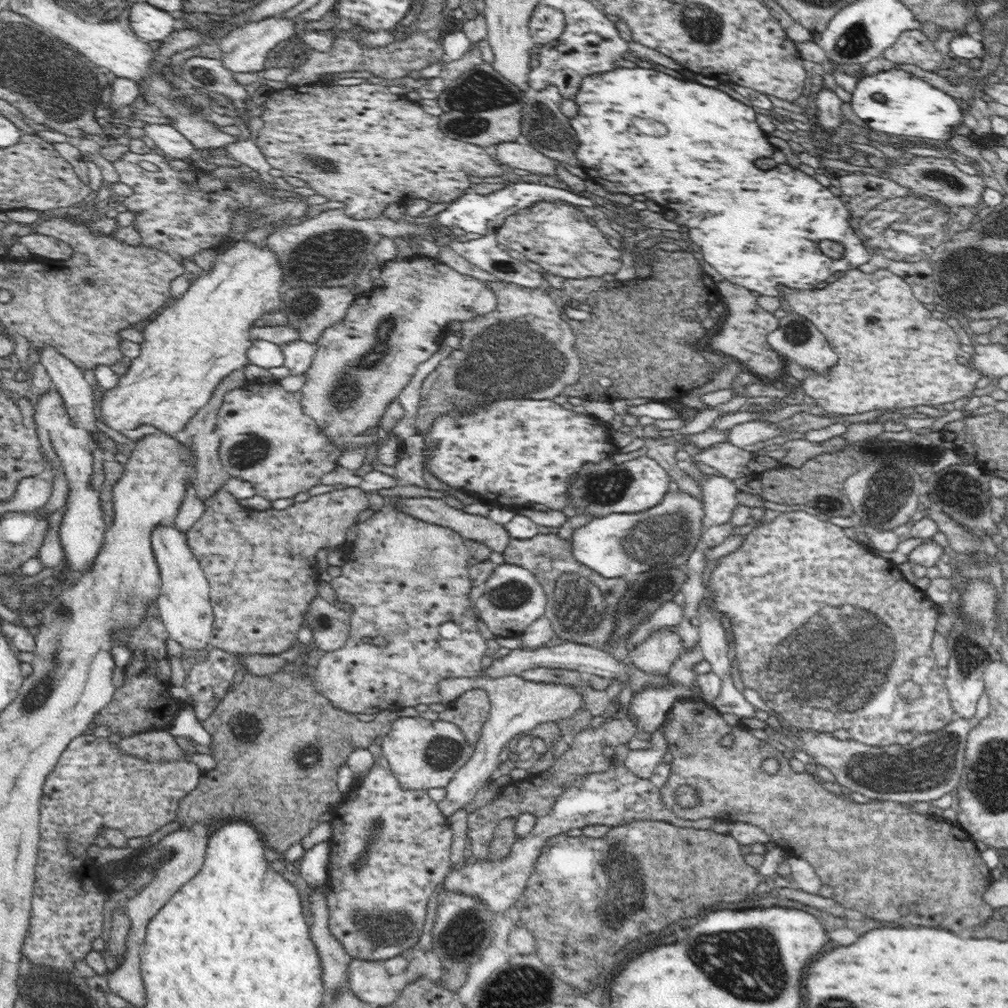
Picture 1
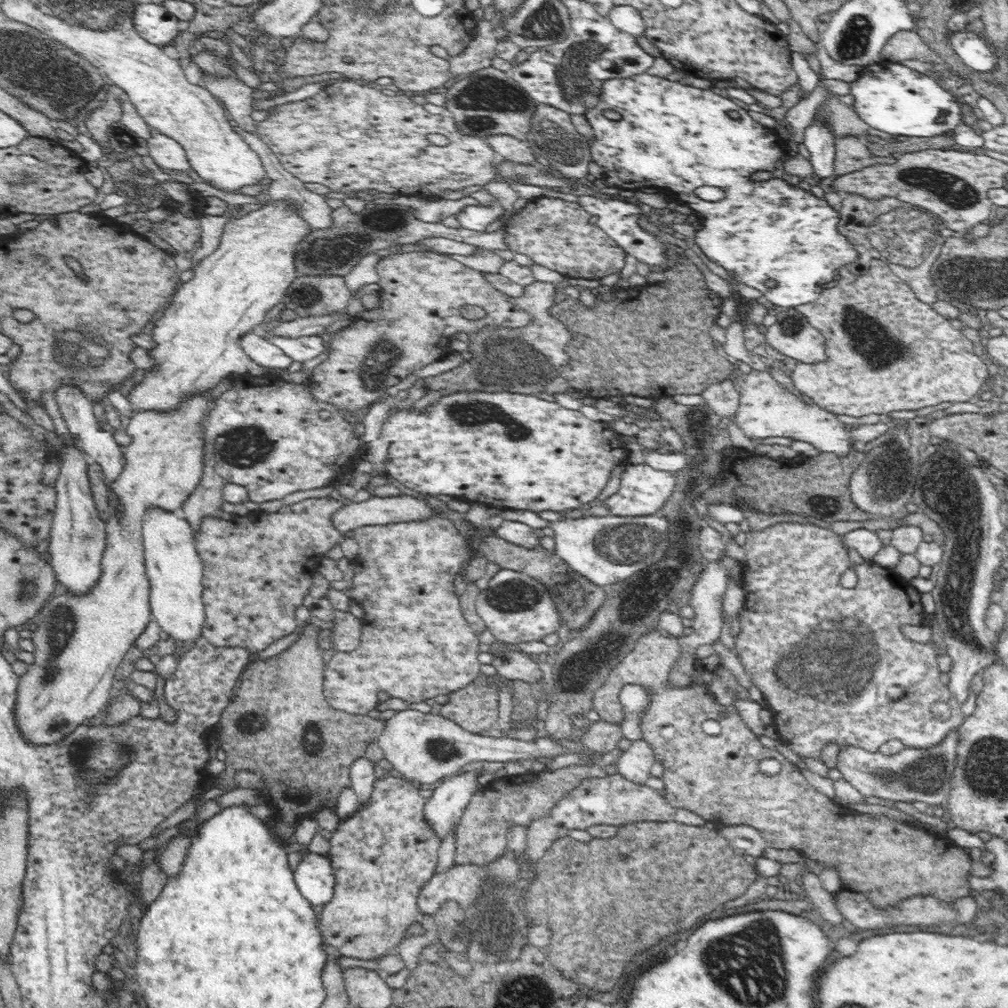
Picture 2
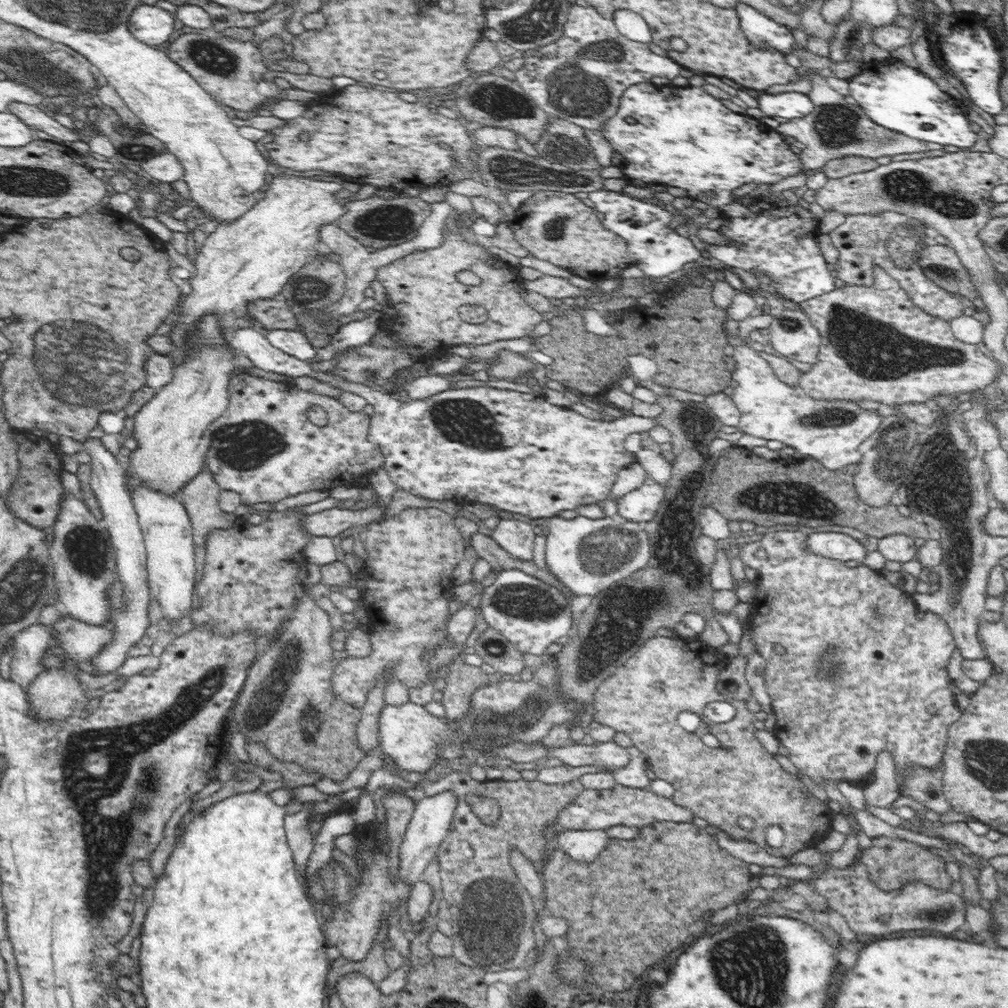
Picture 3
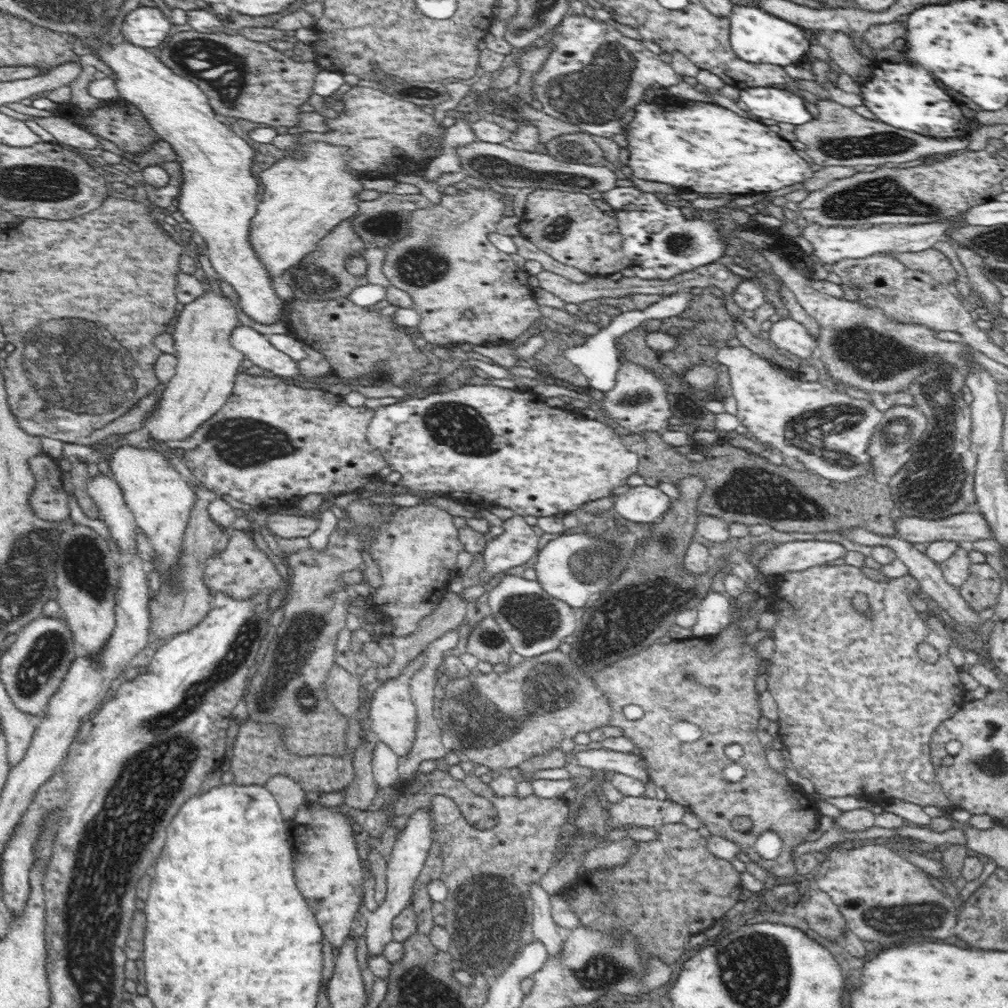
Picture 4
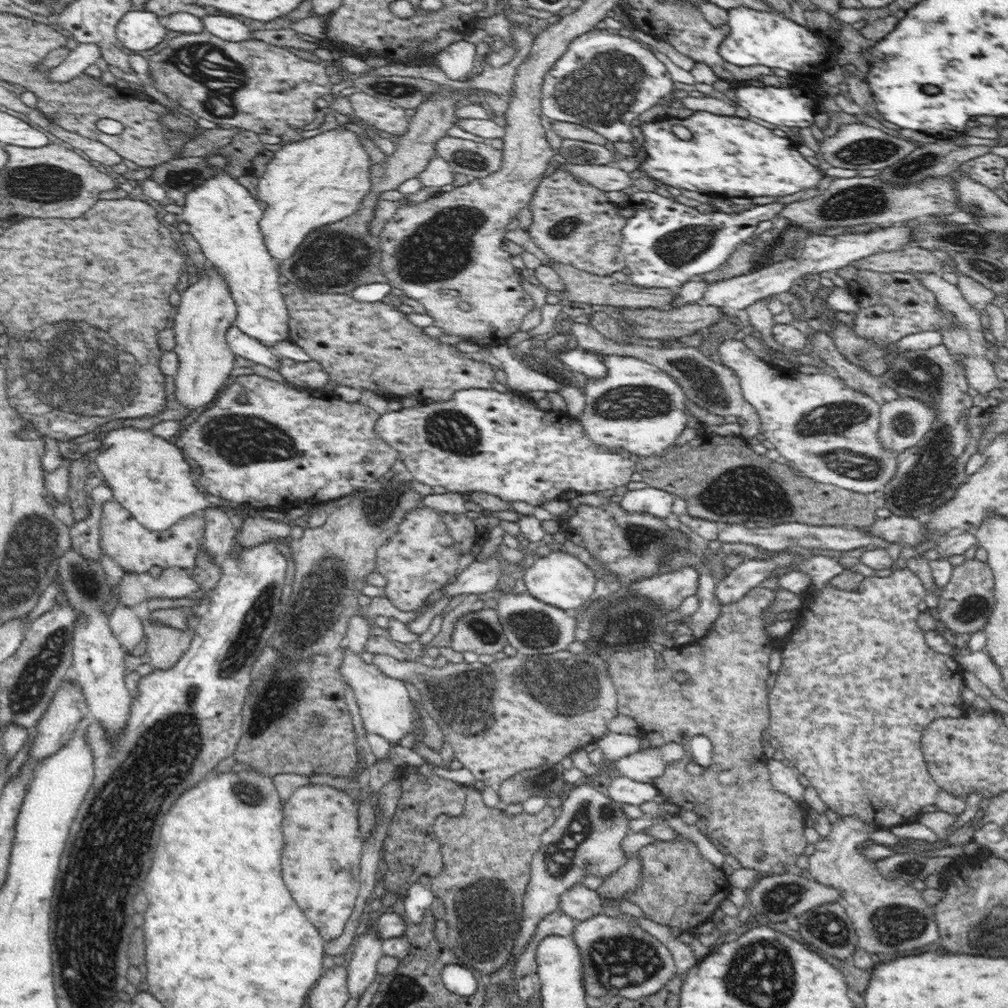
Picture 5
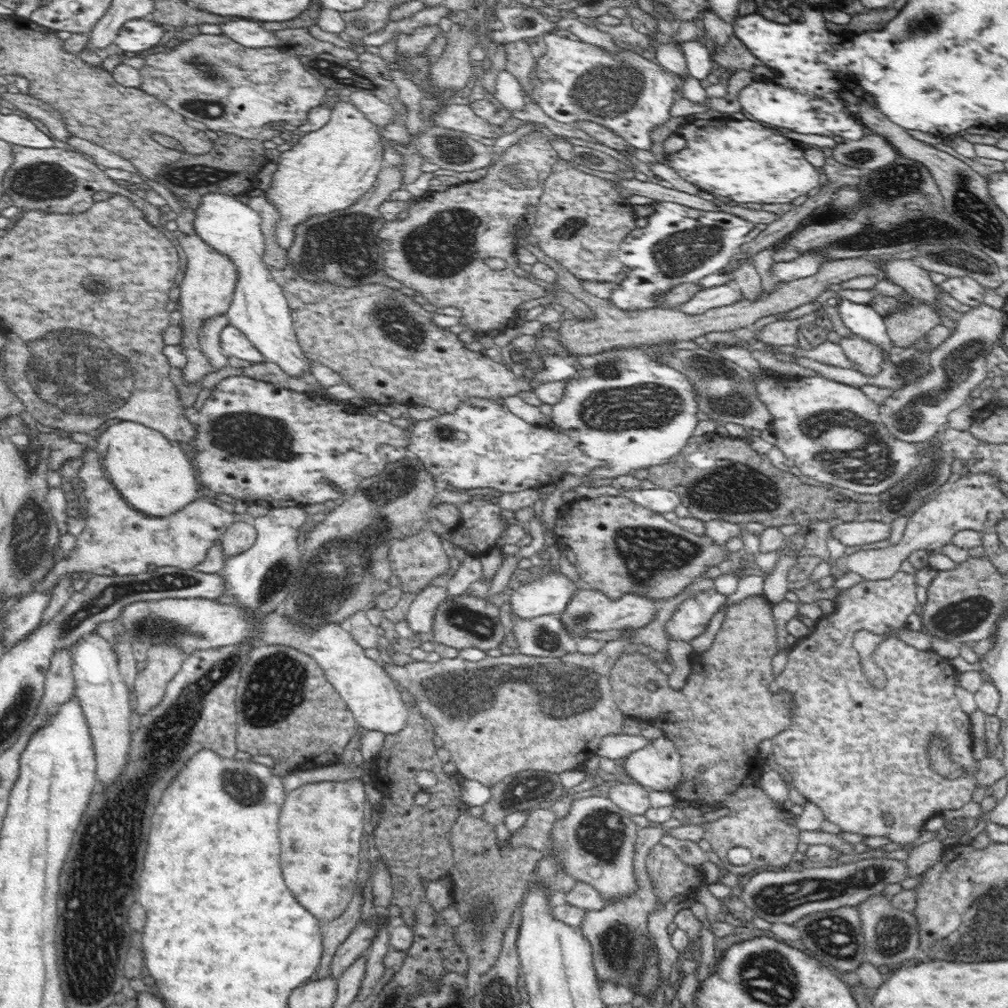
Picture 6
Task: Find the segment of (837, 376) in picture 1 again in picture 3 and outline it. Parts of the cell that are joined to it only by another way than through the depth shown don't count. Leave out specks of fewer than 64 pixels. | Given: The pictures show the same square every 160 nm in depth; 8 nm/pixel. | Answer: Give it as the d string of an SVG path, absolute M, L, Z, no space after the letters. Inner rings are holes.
M876 266L874 283L868 286L847 285L835 288L810 301L801 303L809 321L819 330L822 344L818 363L808 372L802 372L798 386L808 396L818 400L874 400L886 406L900 404L929 404L934 396L974 393L995 384L1000 367L985 357L976 345L956 338L950 323L927 314L910 299L910 296L882 268Z

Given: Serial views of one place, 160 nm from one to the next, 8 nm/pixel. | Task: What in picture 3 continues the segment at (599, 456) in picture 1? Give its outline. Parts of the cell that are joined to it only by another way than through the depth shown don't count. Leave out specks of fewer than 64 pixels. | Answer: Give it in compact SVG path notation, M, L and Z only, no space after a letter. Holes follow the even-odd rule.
M241 326L234 330L228 336L228 344L230 344L236 351L250 359L252 363L259 369L266 372L276 373L276 375L285 375L290 378L298 377L312 377L320 382L325 382L330 386L337 387L343 391L352 392L352 394L358 394L367 400L367 404L372 404L374 413L371 416L367 439L378 445L381 453L384 457L383 467L388 471L392 482L396 484L397 488L407 490L414 496L420 496L420 498L430 498L432 500L444 500L458 498L468 498L470 503L482 503L490 504L492 507L497 507L499 510L522 515L522 517L530 517L533 520L541 520L542 518L557 517L562 510L574 510L577 506L588 506L588 504L599 504L602 500L606 499L613 489L614 483L618 478L618 473L624 468L630 466L636 462L635 454L629 452L624 448L624 440L626 436L632 434L632 432L641 433L649 431L656 425L660 425L655 418L646 418L642 416L636 416L627 413L625 417L619 417L611 421L598 421L590 418L586 418L579 413L576 413L571 408L558 407L550 402L546 401L543 396L532 393L522 393L514 390L498 389L488 386L470 387L461 389L448 389L444 392L439 392L430 396L430 398L424 398L424 400L414 400L409 398L403 398L396 400L390 397L390 393L383 390L376 391L369 386L359 384L358 382L348 382L338 375L331 374L331 372L315 372L311 366L306 364L305 361L290 356L286 352L282 352L279 348L272 346L269 340L264 337L260 332L247 326Z

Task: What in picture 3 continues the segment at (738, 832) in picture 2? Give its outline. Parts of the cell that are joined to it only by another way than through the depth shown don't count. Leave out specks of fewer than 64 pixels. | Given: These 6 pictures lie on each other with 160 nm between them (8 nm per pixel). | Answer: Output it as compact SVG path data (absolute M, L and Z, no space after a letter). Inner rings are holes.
M722 830L716 834L715 839L722 849L748 864L758 864L761 867L785 867L790 865L790 860L769 854L760 844L750 840L736 840Z

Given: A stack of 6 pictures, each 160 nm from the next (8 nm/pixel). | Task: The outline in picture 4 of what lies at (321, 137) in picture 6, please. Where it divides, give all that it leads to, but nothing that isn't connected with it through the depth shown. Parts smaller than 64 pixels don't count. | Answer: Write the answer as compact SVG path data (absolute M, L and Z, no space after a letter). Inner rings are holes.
M306 142L296 154L284 157L258 175L263 201L257 206L250 222L250 245L256 257L270 273L273 280L279 280L290 268L306 259L334 227L357 214L356 195L363 189L357 176L348 173L349 152L347 146L336 146L325 142Z

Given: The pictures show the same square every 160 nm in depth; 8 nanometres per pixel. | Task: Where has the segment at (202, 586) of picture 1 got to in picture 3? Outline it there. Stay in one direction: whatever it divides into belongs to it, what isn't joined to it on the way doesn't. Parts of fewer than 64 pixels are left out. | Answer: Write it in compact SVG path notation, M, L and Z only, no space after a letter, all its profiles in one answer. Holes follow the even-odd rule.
M145 484L132 488L130 496L145 542L149 593L160 604L170 622L182 620L190 616L197 574L193 530L188 512L176 494L158 492L147 488Z

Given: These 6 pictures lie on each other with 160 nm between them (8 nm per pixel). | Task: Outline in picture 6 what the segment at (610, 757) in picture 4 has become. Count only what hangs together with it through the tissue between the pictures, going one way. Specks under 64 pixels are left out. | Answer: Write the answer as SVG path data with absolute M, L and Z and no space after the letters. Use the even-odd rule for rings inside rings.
M660 737L650 742L646 748L642 748L629 754L621 766L632 779L643 787L654 791L672 792L676 785L681 785L682 764L680 763L681 753L673 741L666 737Z

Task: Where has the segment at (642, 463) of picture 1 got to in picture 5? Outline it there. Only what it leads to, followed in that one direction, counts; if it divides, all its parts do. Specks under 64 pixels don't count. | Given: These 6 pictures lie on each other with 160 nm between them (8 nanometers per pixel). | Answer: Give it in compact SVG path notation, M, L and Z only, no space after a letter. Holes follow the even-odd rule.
M646 487L629 490L620 500L619 505L630 513L645 513L662 520L671 513L675 496L665 490Z

